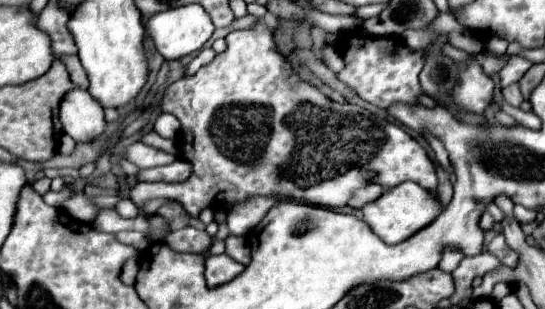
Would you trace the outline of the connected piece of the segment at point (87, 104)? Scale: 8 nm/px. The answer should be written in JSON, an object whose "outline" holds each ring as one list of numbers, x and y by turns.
{"outline":[[84,89,70,91,60,103,60,121,66,135,76,143,88,143,100,137,106,129,106,119,100,103]]}

